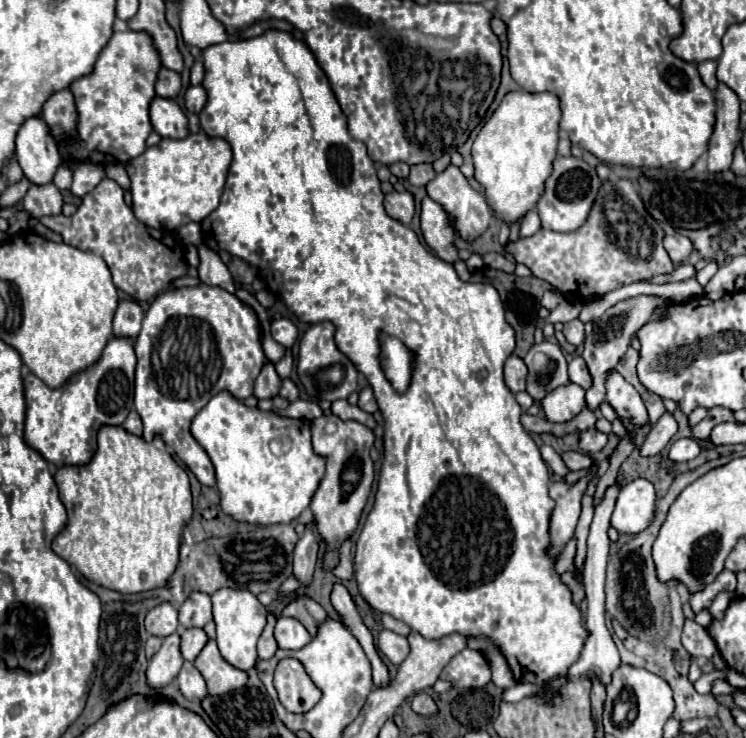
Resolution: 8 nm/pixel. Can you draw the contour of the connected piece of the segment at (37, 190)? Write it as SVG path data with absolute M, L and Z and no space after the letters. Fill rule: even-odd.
M54 183L42 187L30 187L24 195L24 211L32 219L42 219L46 215L62 213L62 195Z

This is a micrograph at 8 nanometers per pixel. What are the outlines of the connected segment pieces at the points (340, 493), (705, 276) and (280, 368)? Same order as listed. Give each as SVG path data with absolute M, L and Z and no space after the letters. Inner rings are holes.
M336 415L320 417L312 421L312 443L314 451L326 459L326 475L312 497L310 509L314 513L316 533L326 541L326 553L322 557L322 565L326 571L332 571L340 557L338 551L342 543L354 535L362 509L372 489L374 467L368 457L374 445L374 433L356 421L342 421ZM328 425L334 425L334 431L326 431Z
M710 261L710 263L708 263L704 269L702 269L702 271L698 271L698 273L696 273L698 283L704 287L704 285L706 285L706 283L712 279L712 275L716 273L716 269L718 269L718 265L716 265L714 261Z
M286 351L286 357L276 363L276 373L280 375L280 379L286 379L290 375L290 371L292 371L292 353Z

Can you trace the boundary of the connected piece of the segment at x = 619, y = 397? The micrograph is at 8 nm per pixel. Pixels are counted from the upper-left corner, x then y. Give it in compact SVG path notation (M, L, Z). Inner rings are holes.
M612 371L612 375L608 375L606 401L620 417L628 417L634 425L648 423L648 413L638 391L618 371Z

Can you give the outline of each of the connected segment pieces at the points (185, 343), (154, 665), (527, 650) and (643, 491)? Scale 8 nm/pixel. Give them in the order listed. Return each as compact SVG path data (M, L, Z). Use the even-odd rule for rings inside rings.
M222 287L164 291L146 311L134 351L138 359L134 409L144 423L142 437L146 441L160 437L202 485L214 485L212 461L190 435L190 421L220 391L230 391L240 401L252 395L254 379L266 363L256 313ZM152 355L158 355L160 363L154 363Z
M178 633L164 639L160 651L150 659L146 669L146 683L150 689L162 689L172 683L182 667L180 655L180 637Z
M268 31L254 39L234 41L234 43L226 41L226 43L206 47L204 67L206 67L206 77L202 85L208 93L208 103L200 113L200 127L208 137L226 139L234 153L220 205L200 223L204 245L214 249L216 253L228 251L230 255L240 257L248 265L256 267L260 277L266 281L268 289L280 301L284 301L284 305L302 323L320 323L320 321L334 323L336 325L336 333L334 333L336 347L368 379L370 387L374 389L374 397L380 405L380 413L384 417L384 457L382 457L382 469L378 477L376 499L358 535L356 557L354 557L354 575L356 575L362 597L370 603L372 609L380 613L388 613L398 621L404 621L412 631L420 633L424 639L440 639L450 633L460 633L464 637L490 639L504 655L508 667L512 669L516 683L532 683L540 687L536 695L552 693L552 697L558 697L562 685L568 683L570 665L576 663L588 639L588 629L582 623L580 607L572 601L572 591L562 583L560 575L554 569L556 557L548 553L550 515L554 509L554 501L548 495L550 475L548 475L544 459L540 457L538 445L520 425L522 409L516 403L514 393L506 387L504 377L502 377L502 365L514 351L514 331L504 319L504 305L502 301L498 303L498 291L486 283L464 283L456 275L454 265L444 263L440 257L432 255L418 241L416 233L410 227L386 215L384 205L382 205L384 193L380 189L374 163L366 153L366 145L360 141L354 141L348 135L346 117L330 89L330 83L324 71L318 67L306 43L282 31ZM380 331L398 335L418 355L414 363L412 383L404 395L398 395L382 373L380 359L378 359L378 353L380 353L378 333Z
M634 479L624 485L618 493L616 507L612 513L612 527L618 533L636 535L644 531L656 509L656 493L654 485L646 479Z

